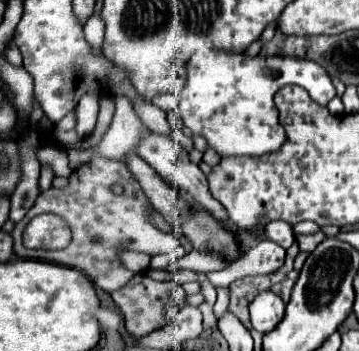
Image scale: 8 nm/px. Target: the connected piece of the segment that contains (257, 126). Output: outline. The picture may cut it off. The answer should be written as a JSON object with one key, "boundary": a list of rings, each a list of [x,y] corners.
{"boundary":[[[211,49],[205,53],[199,53],[187,61],[187,81],[185,87],[179,93],[171,93],[179,96],[179,109],[183,123],[195,133],[203,135],[207,139],[207,145],[213,147],[221,157],[227,155],[265,155],[269,151],[277,151],[281,143],[285,141],[283,127],[277,121],[277,109],[273,103],[275,91],[279,91],[285,85],[299,85],[309,87],[311,97],[327,105],[335,97],[335,87],[325,73],[323,67],[319,67],[311,59],[303,57],[281,57],[281,55],[255,55],[249,57],[245,53],[231,53],[223,49]]]}

